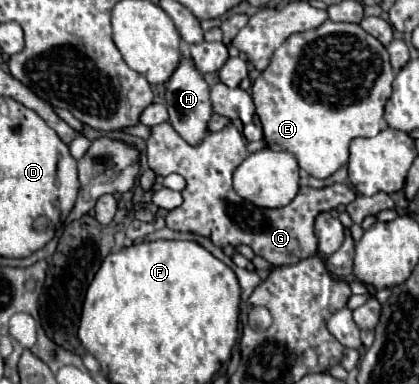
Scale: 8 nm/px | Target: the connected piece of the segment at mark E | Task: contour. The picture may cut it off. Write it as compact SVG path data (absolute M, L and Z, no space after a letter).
M326 20L322 26L318 26L314 30L292 34L274 52L270 66L264 72L260 72L258 80L252 84L252 98L254 98L254 104L256 104L256 114L258 114L258 118L262 122L262 128L264 128L264 140L268 144L268 148L272 148L272 150L286 150L286 152L294 154L298 164L300 164L300 168L306 170L314 178L328 178L328 176L332 176L340 166L344 166L348 162L348 146L350 146L350 142L354 138L358 138L358 136L376 136L382 130L382 126L384 126L382 124L384 104L386 104L386 100L392 94L392 80L394 80L394 72L392 72L386 48L378 42L378 38L374 38L366 30L362 30L360 24L342 24L342 22Z

